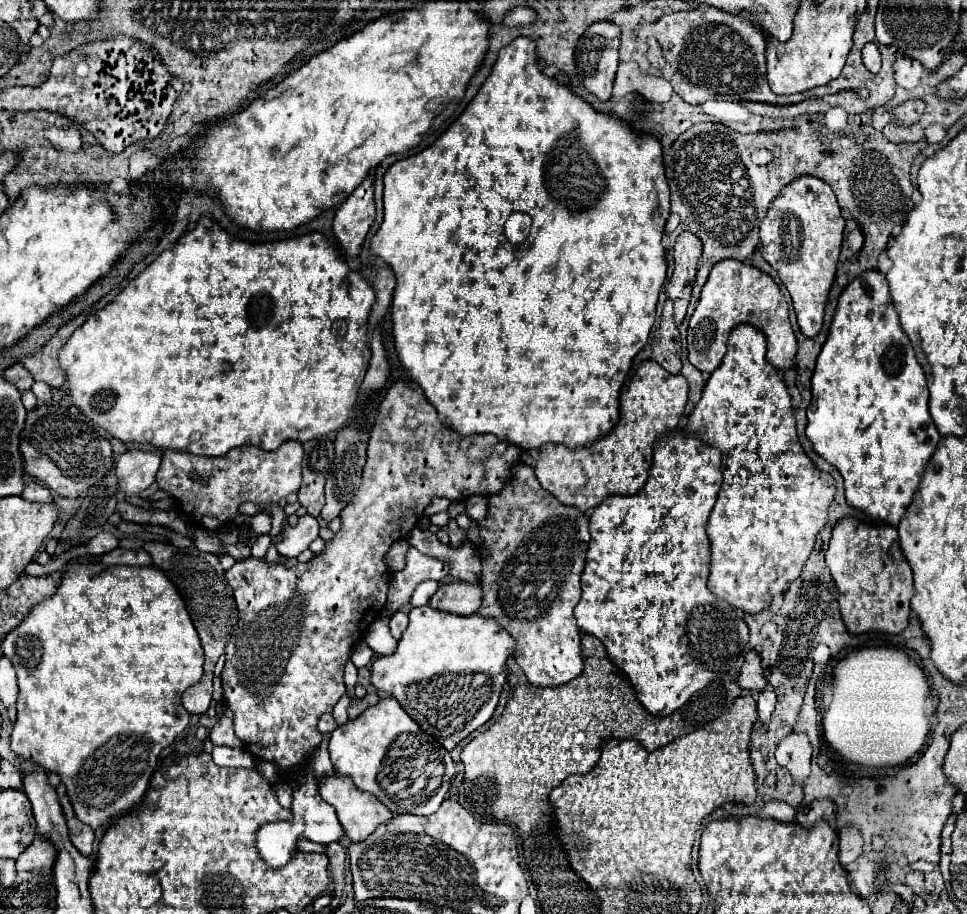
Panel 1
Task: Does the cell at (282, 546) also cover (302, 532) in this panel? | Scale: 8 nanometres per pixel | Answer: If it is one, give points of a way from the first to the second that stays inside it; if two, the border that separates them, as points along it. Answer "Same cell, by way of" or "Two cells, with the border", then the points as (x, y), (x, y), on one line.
Same cell, by way of (293, 541)

